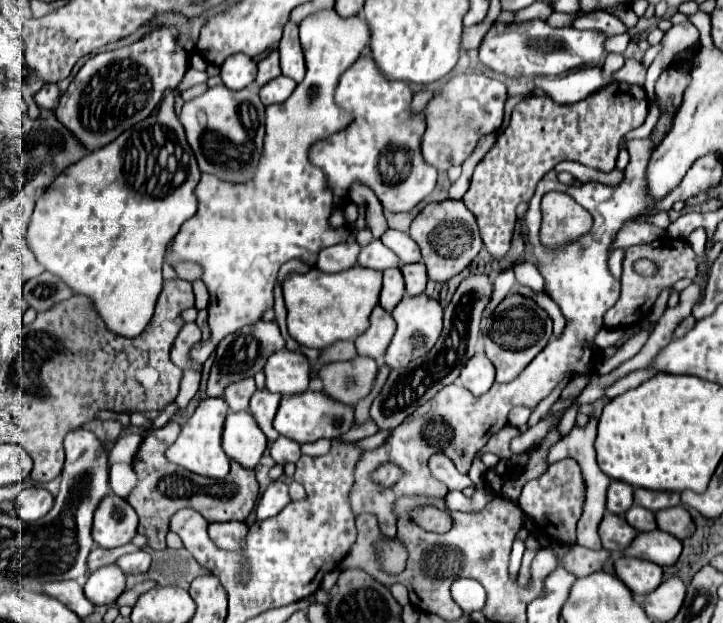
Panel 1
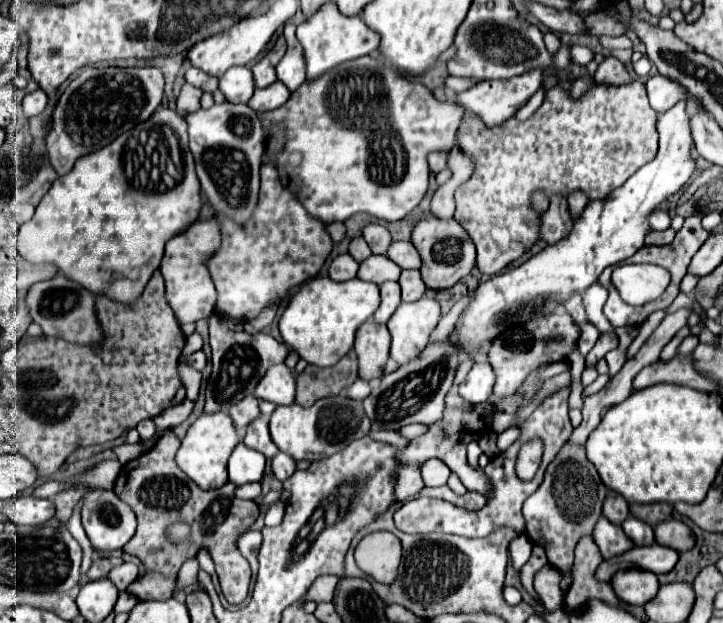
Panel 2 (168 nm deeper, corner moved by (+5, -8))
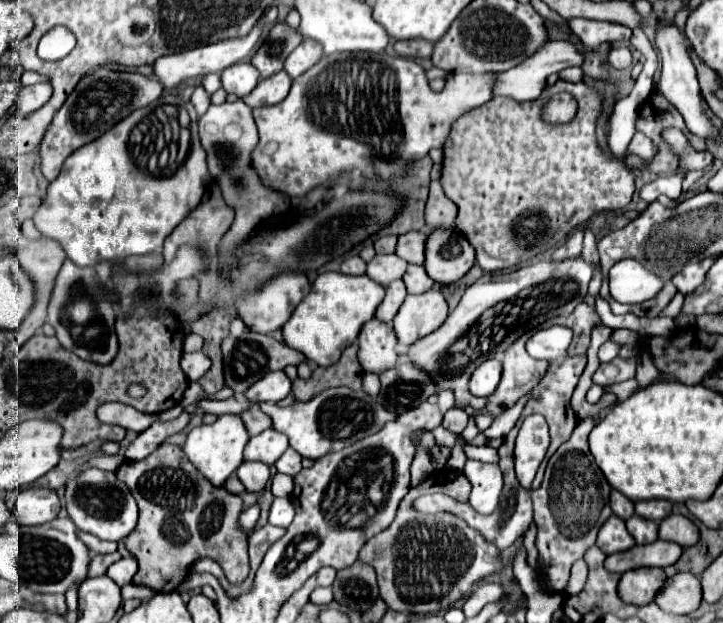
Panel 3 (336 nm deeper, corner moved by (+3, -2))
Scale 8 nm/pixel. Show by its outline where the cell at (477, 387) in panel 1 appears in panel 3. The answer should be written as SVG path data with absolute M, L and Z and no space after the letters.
M497 359L483 361L469 379L469 391L475 397L489 397L501 379L501 363Z

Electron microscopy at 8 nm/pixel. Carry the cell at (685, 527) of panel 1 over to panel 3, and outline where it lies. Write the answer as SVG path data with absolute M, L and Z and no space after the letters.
M669 515L659 523L659 539L673 541L681 547L691 547L699 541L699 529L683 515Z

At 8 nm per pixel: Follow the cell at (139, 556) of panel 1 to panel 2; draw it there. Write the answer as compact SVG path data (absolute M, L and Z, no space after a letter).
M121 563L119 567L115 567L109 575L107 575L113 585L119 589L119 591L125 591L137 577L139 577L139 567L135 563Z

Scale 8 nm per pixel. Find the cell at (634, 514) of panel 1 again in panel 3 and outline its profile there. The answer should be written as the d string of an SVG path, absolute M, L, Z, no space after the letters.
M633 515L627 521L627 529L633 535L637 545L647 545L647 543L653 543L657 539L657 523L655 521Z

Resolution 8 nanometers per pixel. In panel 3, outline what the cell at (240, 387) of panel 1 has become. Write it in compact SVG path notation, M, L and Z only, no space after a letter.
M253 403L249 409L245 409L241 413L241 419L243 419L243 423L251 435L257 435L257 433L271 427L271 419L259 411L259 403Z

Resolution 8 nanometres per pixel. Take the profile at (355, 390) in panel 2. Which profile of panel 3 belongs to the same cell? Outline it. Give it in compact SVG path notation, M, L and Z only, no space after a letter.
M365 373L365 377L363 377L363 391L373 395L373 397L379 393L379 377L375 373Z

